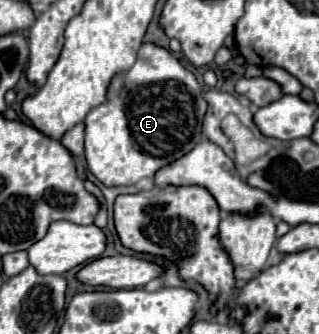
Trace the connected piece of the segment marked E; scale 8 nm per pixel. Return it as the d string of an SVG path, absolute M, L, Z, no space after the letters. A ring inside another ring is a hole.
M143 43L137 61L125 73L117 73L107 89L107 101L91 109L85 117L85 157L89 171L105 187L135 185L141 179L153 179L155 171L201 143L201 123L207 111L197 77L187 71L167 49L155 43Z

